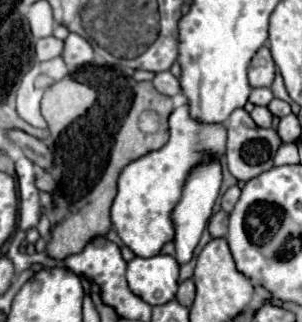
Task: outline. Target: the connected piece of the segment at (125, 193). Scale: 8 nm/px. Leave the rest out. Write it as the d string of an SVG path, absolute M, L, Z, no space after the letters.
M180 106L170 114L170 140L154 152L132 160L118 178L118 192L112 202L112 228L120 240L136 256L154 256L160 248L174 238L172 210L180 200L188 172L204 160L220 158L224 154L226 128L206 126L188 116L188 106Z

